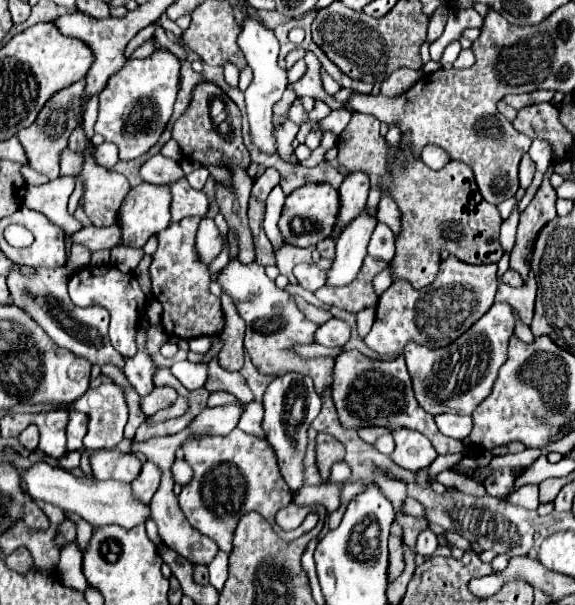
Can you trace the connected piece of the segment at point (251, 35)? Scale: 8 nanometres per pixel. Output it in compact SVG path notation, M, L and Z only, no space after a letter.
M247 18L245 24L243 24L243 30L237 38L245 58L247 58L247 64L251 66L253 70L253 82L251 86L245 90L245 102L247 102L247 116L249 116L249 124L251 124L251 136L253 136L253 142L263 150L263 152L277 152L277 144L275 144L275 136L273 136L273 124L271 116L271 108L273 104L280 100L283 92L288 85L287 72L281 70L277 66L277 54L279 54L279 42L275 38L275 34L267 28L263 28L257 20L253 18Z

